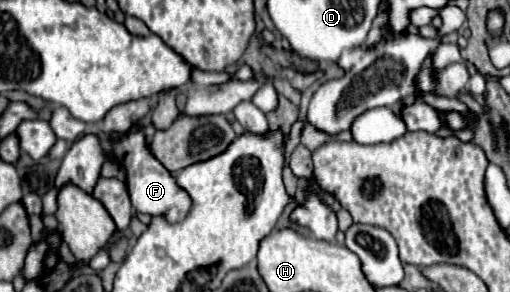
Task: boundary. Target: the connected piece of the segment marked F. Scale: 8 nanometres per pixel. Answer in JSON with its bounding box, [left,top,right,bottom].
[112,126,190,222]

